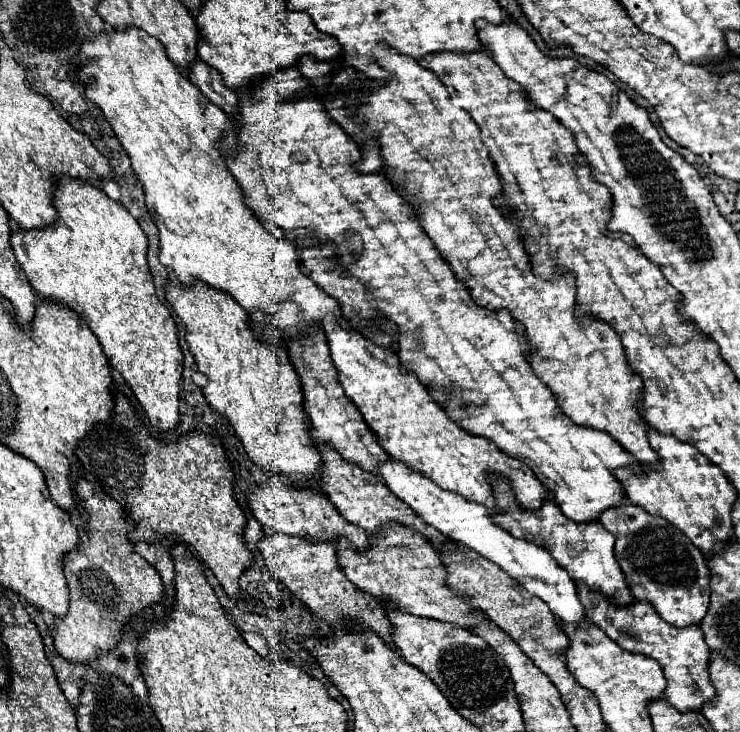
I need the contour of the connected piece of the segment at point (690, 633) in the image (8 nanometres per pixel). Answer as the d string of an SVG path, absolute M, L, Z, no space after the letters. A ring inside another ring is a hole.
M576 585L580 603L586 609L586 617L598 625L610 639L614 639L622 649L630 653L642 653L646 657L652 657L660 663L664 677L668 681L666 687L666 701L676 707L680 713L688 711L700 711L704 703L714 701L716 689L710 683L710 649L704 643L702 631L698 625L692 625L690 629L674 629L670 623L662 621L654 613L654 609L644 601L634 601L628 607L616 607L608 601L608 597L602 597L602 593L590 591L586 585Z

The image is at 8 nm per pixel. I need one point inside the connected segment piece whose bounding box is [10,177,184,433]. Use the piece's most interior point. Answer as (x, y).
(93, 259)

